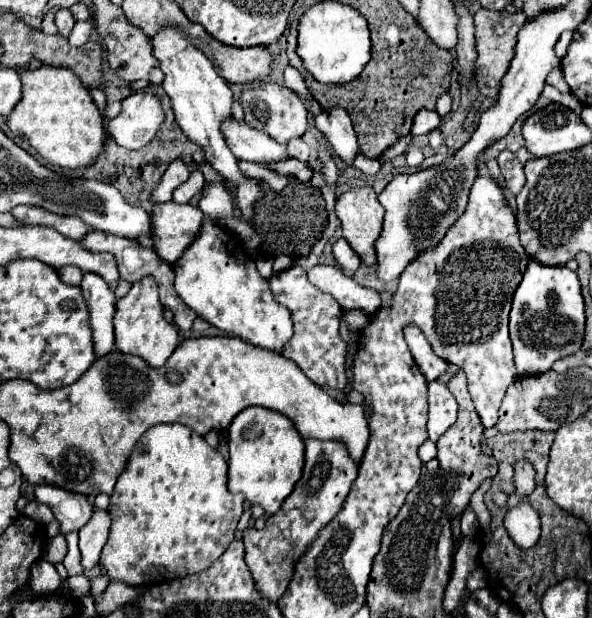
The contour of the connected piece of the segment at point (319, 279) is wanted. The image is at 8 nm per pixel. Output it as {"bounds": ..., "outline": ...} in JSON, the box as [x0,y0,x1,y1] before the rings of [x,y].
{"bounds":[306,265,380,313],"outline":[[[316,265],[306,273],[308,281],[320,291],[330,293],[342,305],[342,309],[366,309],[370,313],[376,313],[380,309],[378,291],[360,285],[354,277],[348,277],[340,267]]]}

